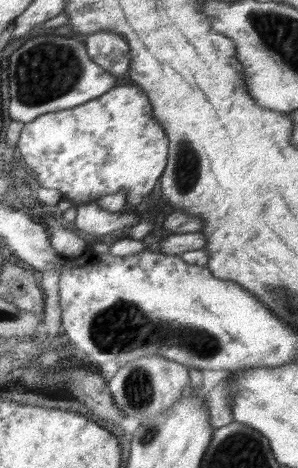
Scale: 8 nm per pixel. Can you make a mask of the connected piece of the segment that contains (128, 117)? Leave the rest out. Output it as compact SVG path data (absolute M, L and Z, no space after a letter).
M138 85L116 86L83 105L36 117L24 124L17 147L22 164L34 173L39 186L55 192L58 198L66 199L76 207L120 190L126 191L127 208L124 210L138 207L161 179L168 157L168 137L154 119L152 105Z

